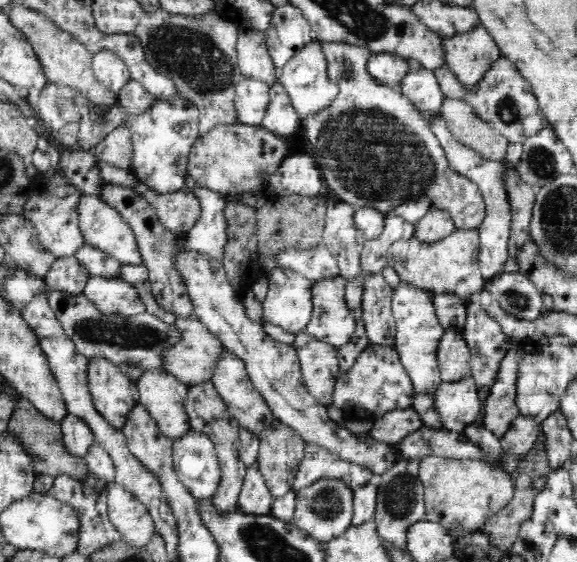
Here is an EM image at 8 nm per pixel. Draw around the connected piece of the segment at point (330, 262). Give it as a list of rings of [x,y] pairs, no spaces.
[[[321,243],[319,247],[305,251],[289,250],[280,255],[280,267],[289,268],[313,285],[323,280],[332,280],[340,276],[337,260]]]

